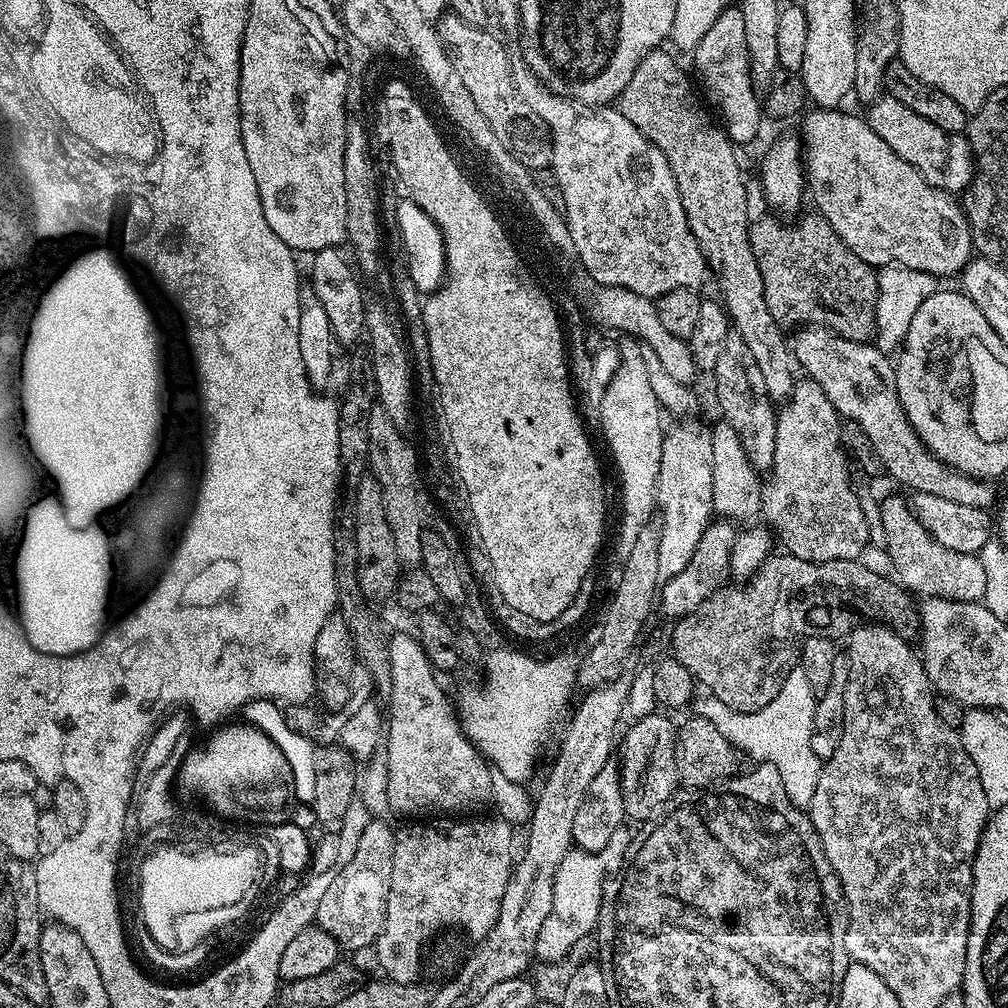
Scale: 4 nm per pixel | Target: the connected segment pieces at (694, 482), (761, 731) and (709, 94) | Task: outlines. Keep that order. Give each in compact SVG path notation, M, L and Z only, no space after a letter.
M680 422L677 428L669 427L664 434L662 442L662 462L658 466L658 478L656 479L656 508L658 509L658 523L660 526L660 537L658 538L658 574L661 578L669 578L676 574L682 574L682 570L686 570L686 562L690 562L690 558L694 558L694 550L698 546L698 542L702 542L702 534L713 523L714 513L712 511L712 499L714 498L714 450L712 449L712 434L706 427L700 424L684 424L688 422Z
M799 666L792 668L774 700L757 713L734 712L725 702L711 694L702 695L704 696L697 695L693 699L691 711L706 718L706 722L714 722L716 729L743 755L745 752L746 755L753 756L753 761L774 766L774 770L782 774L782 786L786 786L790 802L807 809L814 798L814 790L818 790L822 762L810 747L818 693L810 686L804 671Z
M729 6L726 10L722 10L722 14L718 14L718 18L714 18L714 26L710 26L710 30L706 30L706 35L702 37L702 42L698 42L698 46L696 47L696 51L694 53L694 59L696 59L696 76L695 79L698 81L700 79L700 84L704 87L704 96L703 99L706 101L708 99L707 107L711 109L713 113L718 117L720 115L719 123L722 125L724 130L724 135L728 137L729 140L732 141L733 145L741 146L740 144L748 144L752 139L755 138L756 135L760 132L760 120L762 121L762 100L758 95L758 89L755 84L752 82L752 71L750 70L750 58L748 57L748 51L746 50L746 29L744 29L742 23L742 14L740 13L739 7Z

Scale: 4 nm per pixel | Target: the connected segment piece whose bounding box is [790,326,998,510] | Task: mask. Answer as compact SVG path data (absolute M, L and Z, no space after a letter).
M804 326L797 332L800 333L790 340L795 363L804 367L803 375L807 379L818 382L826 398L830 398L845 421L860 427L870 436L872 450L884 463L889 477L892 475L898 483L912 488L913 493L934 494L952 502L987 510L997 503L998 495L988 485L991 483L987 479L965 476L963 472L949 468L923 444L898 398L893 361L875 343L848 340L829 328L819 326Z

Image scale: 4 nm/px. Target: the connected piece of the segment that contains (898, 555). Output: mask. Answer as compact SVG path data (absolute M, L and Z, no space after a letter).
M888 496L879 501L879 508L878 519L885 531L886 552L892 559L895 579L909 593L920 598L937 596L958 602L983 601L986 594L986 570L982 570L979 555L959 553L940 545L924 528L907 499L904 501L900 496Z

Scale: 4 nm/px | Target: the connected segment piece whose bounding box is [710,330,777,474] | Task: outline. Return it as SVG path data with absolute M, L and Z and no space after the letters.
M735 330L729 331L726 342L722 346L722 354L718 357L718 366L710 373L716 379L716 400L720 403L723 423L734 426L748 449L748 457L757 473L769 471L774 462L774 434L776 433L777 409L768 398L766 382L762 379L762 370L754 362L754 354L750 354L750 346L742 342Z

